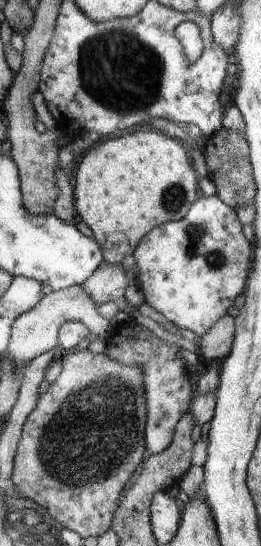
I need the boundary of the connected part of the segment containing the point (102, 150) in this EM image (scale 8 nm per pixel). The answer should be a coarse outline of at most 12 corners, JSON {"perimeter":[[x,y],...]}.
{"perimeter":[[161,131],[95,145],[73,204],[107,262],[199,198],[187,148]]}

